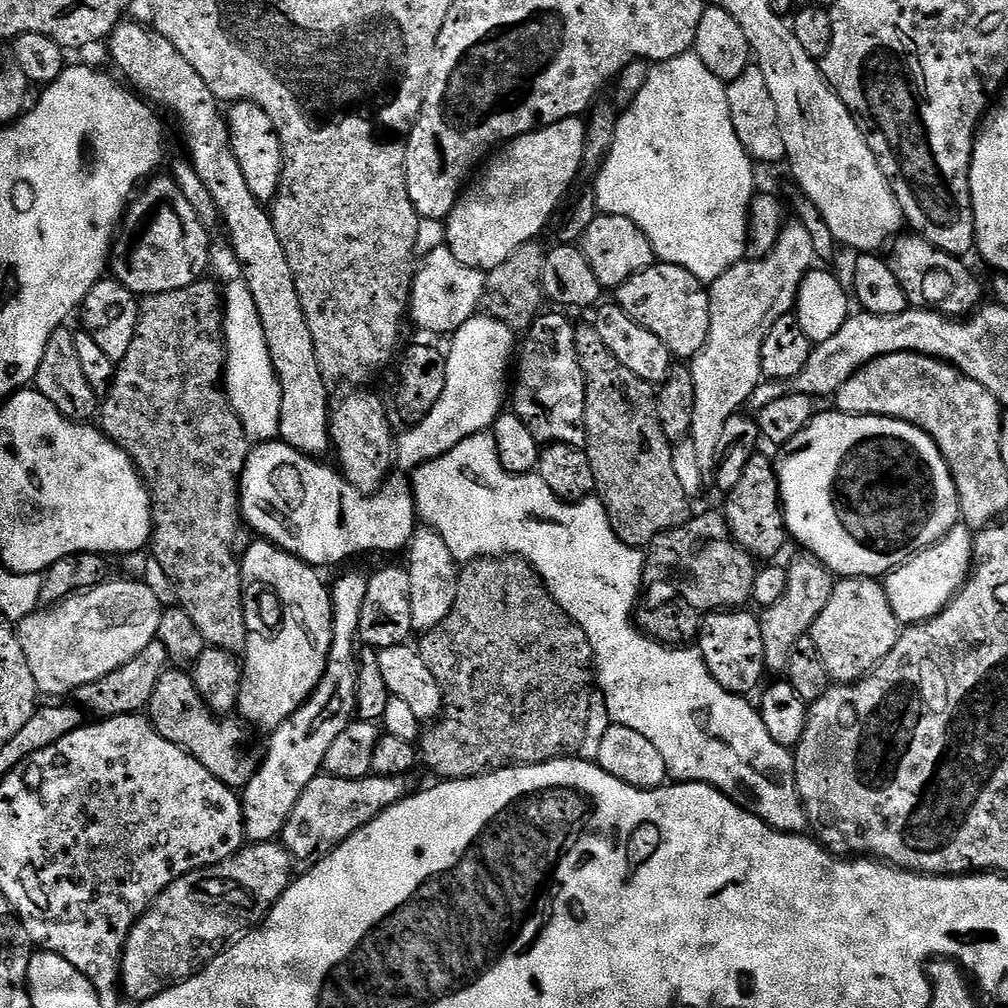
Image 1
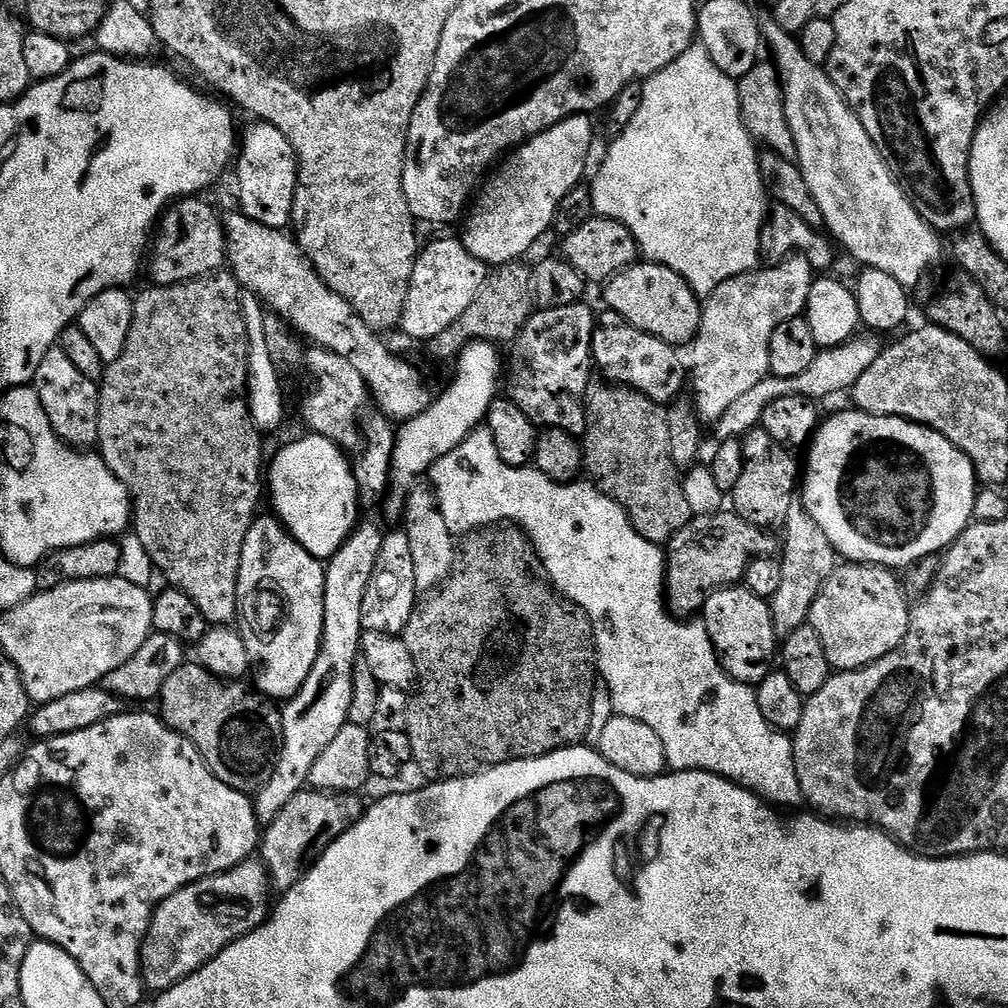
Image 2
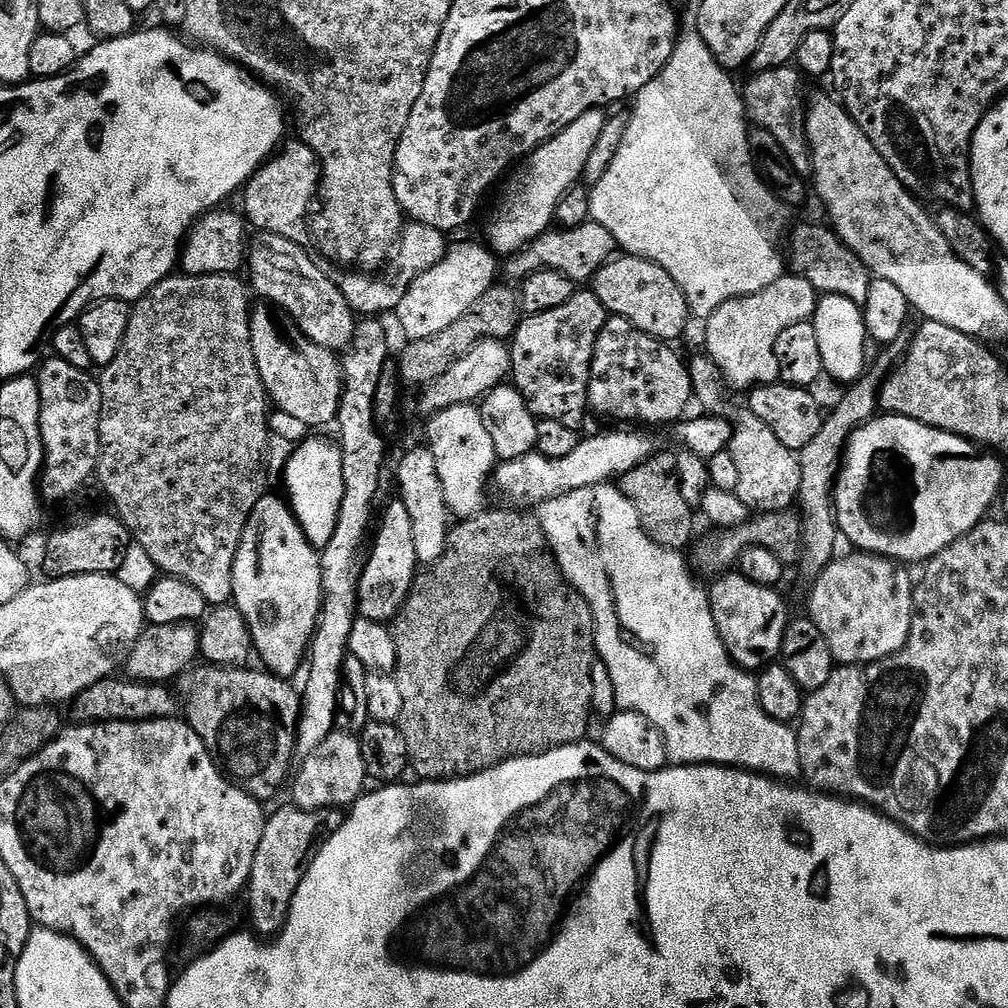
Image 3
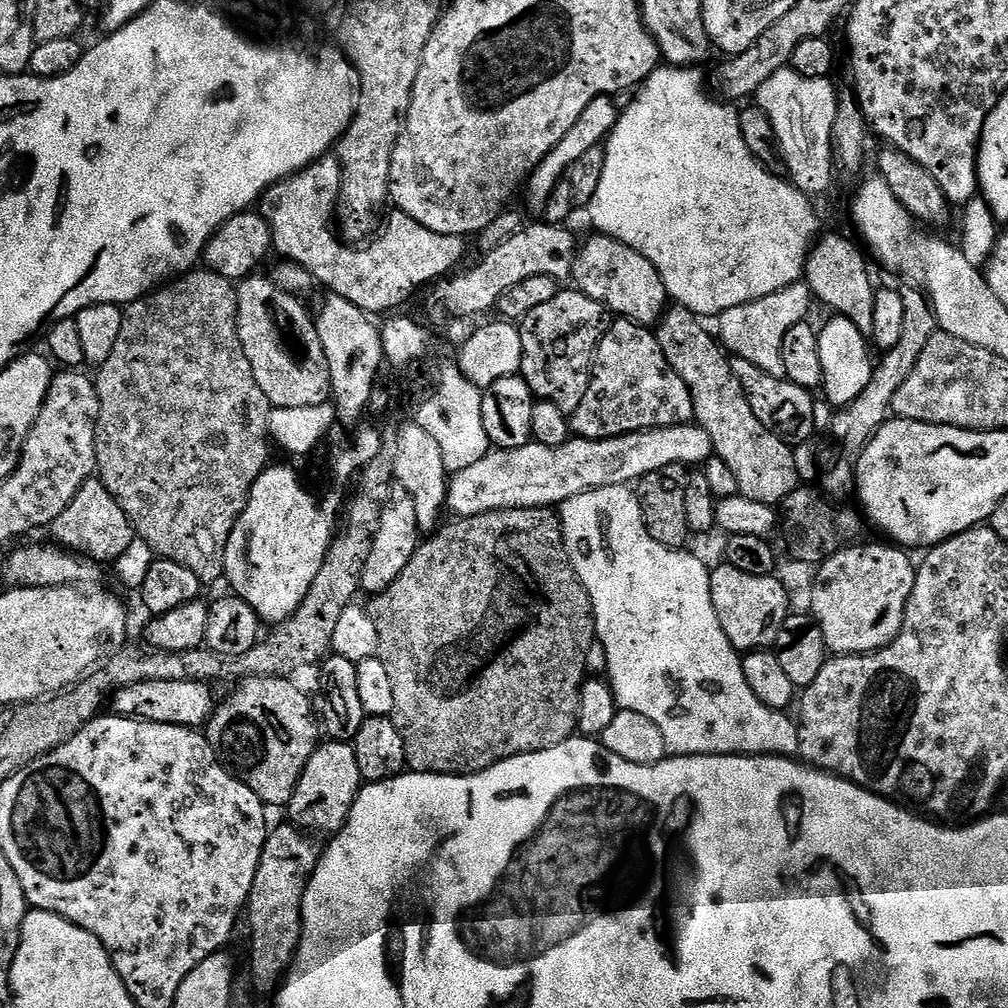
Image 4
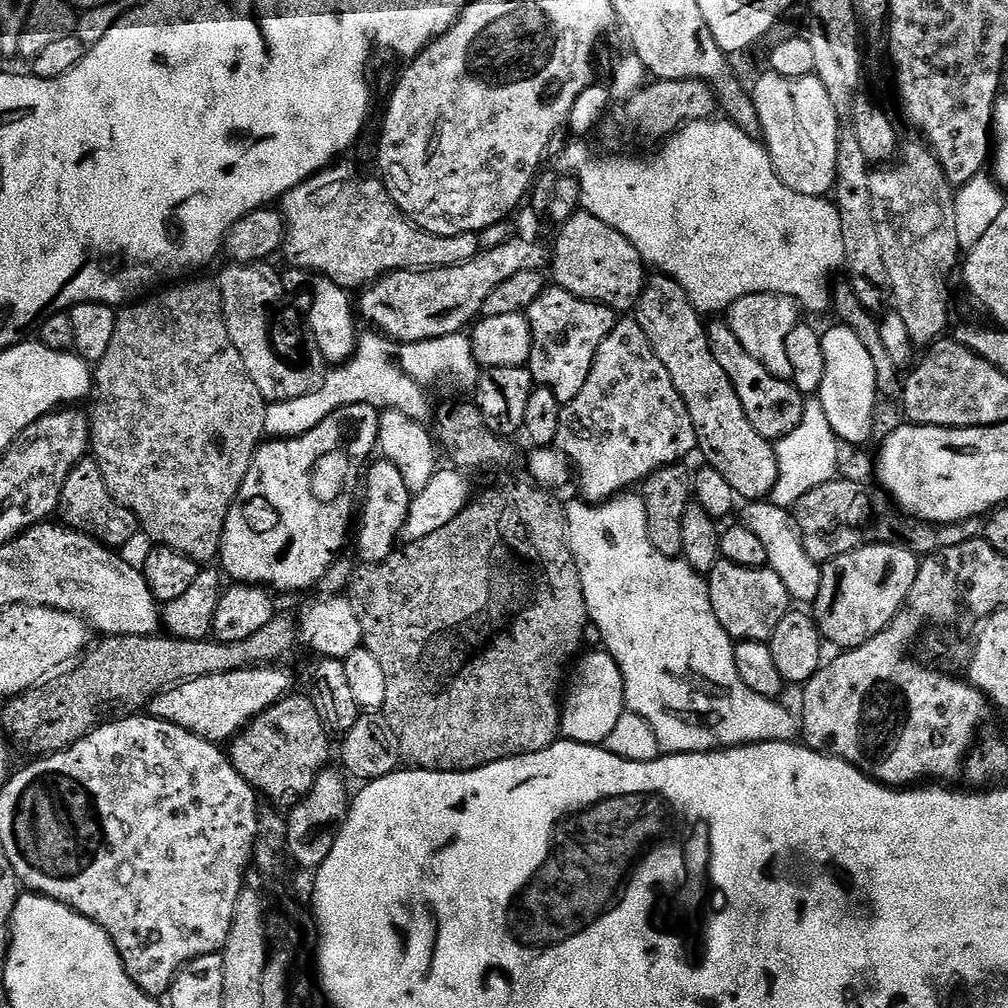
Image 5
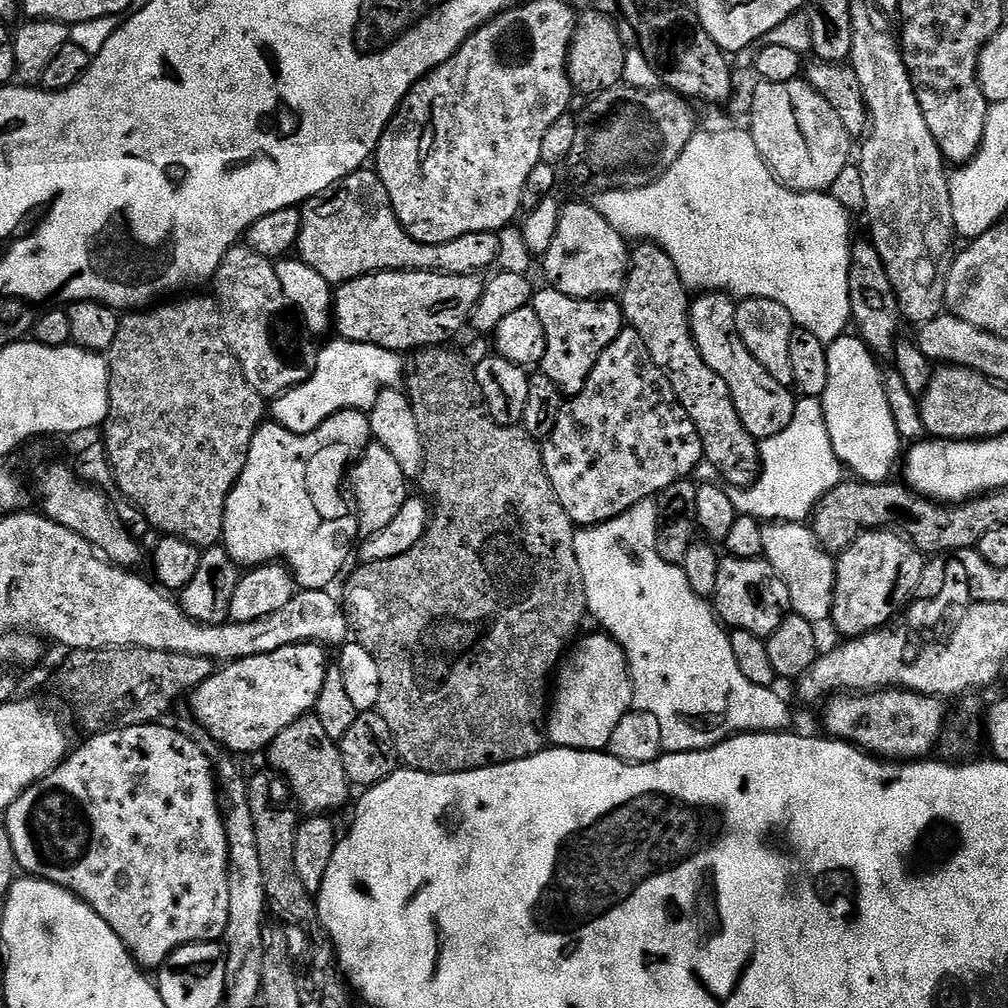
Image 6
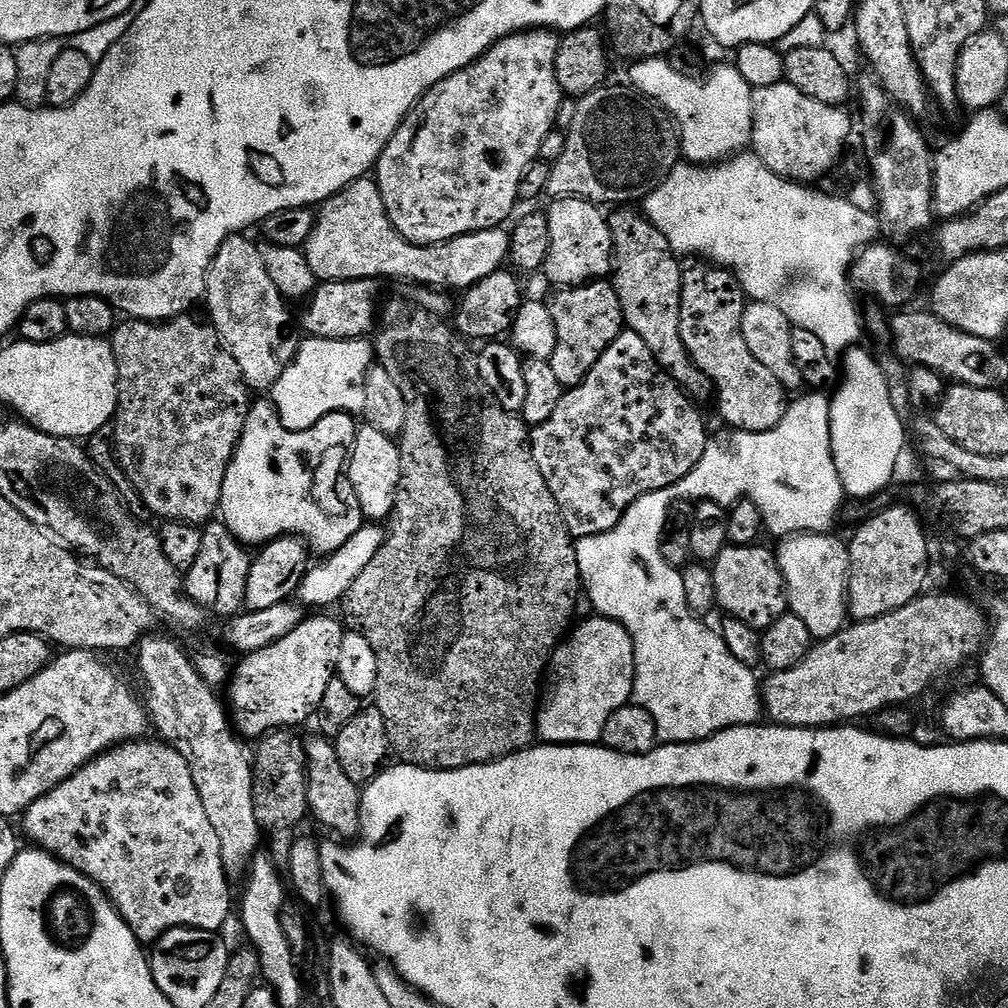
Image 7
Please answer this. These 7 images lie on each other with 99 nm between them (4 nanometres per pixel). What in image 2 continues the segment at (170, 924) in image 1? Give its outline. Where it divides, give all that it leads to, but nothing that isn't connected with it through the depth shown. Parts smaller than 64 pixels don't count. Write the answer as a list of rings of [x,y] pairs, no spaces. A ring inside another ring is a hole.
[[[249,858],[228,872],[207,876],[170,894],[170,898],[166,898],[156,907],[150,922],[150,930],[142,942],[140,973],[144,979],[145,989],[152,994],[165,992],[167,988],[172,988],[178,981],[184,980],[209,964],[223,948],[259,928],[270,915],[268,892],[270,893],[268,871],[259,859]]]

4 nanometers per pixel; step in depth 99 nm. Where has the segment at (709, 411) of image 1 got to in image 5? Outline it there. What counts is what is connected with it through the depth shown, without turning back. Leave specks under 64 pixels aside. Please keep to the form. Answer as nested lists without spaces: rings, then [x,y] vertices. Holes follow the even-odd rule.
[[[773,292],[766,294],[754,294],[734,302],[732,307],[727,309],[726,319],[734,338],[746,346],[746,354],[758,358],[770,374],[779,380],[791,380],[792,371],[790,370],[790,361],[786,354],[786,338],[790,335],[790,330],[801,319],[802,312],[795,300],[789,296],[779,296]]]

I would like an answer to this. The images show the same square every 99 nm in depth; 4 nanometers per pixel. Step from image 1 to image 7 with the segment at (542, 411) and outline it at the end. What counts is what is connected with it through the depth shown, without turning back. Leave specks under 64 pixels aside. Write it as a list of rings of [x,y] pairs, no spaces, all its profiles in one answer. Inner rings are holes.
[[[608,282],[582,284],[575,288],[560,288],[547,301],[554,320],[557,342],[551,358],[551,366],[558,382],[566,390],[577,388],[594,370],[598,358],[625,331],[624,315],[616,289]]]

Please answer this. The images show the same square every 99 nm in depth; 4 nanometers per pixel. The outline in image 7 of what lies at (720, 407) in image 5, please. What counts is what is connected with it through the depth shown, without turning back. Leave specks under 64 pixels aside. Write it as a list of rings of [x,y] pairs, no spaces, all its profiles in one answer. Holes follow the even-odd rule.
[[[620,206],[613,212],[616,213],[608,216],[608,225],[612,231],[610,283],[620,299],[627,331],[638,334],[638,338],[646,342],[658,366],[693,401],[711,401],[714,396],[712,383],[706,374],[702,374],[702,370],[698,370],[682,342],[680,295],[684,274],[681,261],[664,235],[635,207]]]

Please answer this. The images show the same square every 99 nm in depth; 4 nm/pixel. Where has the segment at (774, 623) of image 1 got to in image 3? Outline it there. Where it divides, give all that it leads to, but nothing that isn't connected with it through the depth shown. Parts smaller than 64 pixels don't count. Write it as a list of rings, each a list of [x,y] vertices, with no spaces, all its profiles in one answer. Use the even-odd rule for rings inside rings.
[[[902,335],[902,336],[899,336],[899,338],[897,338],[897,340],[895,340],[894,343],[883,345],[883,347],[881,347],[879,349],[879,351],[877,351],[880,353],[877,354],[876,361],[874,361],[873,364],[871,361],[871,363],[869,363],[867,365],[867,367],[865,367],[862,375],[860,375],[860,377],[858,377],[856,379],[855,384],[849,384],[849,385],[847,385],[847,387],[845,387],[843,389],[843,391],[841,391],[844,393],[841,394],[840,401],[838,401],[837,404],[834,405],[832,409],[830,409],[830,410],[827,409],[826,415],[824,417],[824,421],[822,422],[822,426],[818,430],[818,434],[814,434],[814,439],[811,442],[806,442],[806,446],[798,454],[799,458],[800,458],[800,469],[802,470],[802,486],[798,486],[798,515],[800,518],[800,535],[802,537],[802,555],[800,558],[798,568],[799,568],[799,571],[800,570],[804,571],[805,574],[808,575],[808,578],[815,578],[815,577],[819,576],[820,571],[823,568],[825,568],[825,566],[827,566],[827,564],[832,563],[834,557],[837,555],[836,540],[838,541],[838,529],[836,526],[836,519],[834,517],[834,505],[832,503],[832,494],[834,491],[834,485],[836,483],[836,477],[839,473],[840,465],[842,463],[842,457],[844,454],[844,450],[845,450],[845,448],[848,447],[848,440],[850,439],[850,437],[852,437],[852,435],[854,434],[854,430],[856,428],[860,427],[860,425],[866,423],[867,420],[873,419],[873,417],[875,417],[877,415],[878,405],[880,403],[880,387],[883,386],[885,380],[887,380],[887,378],[888,378],[888,375],[890,375],[892,373],[893,368],[895,368],[896,365],[900,363],[904,353],[908,351],[909,343],[910,343],[909,337],[907,335]]]

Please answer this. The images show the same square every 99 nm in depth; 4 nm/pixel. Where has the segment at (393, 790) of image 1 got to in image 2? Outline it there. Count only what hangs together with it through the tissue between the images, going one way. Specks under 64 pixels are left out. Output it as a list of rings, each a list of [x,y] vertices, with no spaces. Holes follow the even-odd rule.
[[[305,790],[294,794],[278,818],[263,829],[258,845],[258,856],[268,871],[268,879],[277,893],[288,892],[320,859],[324,851],[352,825],[364,817],[366,804],[355,792],[322,792]]]

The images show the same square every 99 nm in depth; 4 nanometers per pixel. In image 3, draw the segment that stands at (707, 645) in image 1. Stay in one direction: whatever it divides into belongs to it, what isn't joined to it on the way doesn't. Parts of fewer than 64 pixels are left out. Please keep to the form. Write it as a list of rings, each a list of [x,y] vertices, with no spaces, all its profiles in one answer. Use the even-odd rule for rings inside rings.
[[[724,574],[713,579],[708,592],[708,601],[712,604],[714,626],[730,654],[730,658],[738,667],[745,670],[763,670],[779,657],[782,650],[782,638],[790,619],[788,608],[779,596],[776,588],[758,586],[758,582],[750,582],[750,578],[742,578],[739,574]]]

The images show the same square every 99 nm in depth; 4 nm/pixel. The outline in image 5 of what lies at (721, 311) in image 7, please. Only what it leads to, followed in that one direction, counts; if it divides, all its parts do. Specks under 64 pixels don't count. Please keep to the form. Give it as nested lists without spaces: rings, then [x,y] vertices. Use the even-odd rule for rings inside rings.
[[[716,318],[713,324],[707,325],[710,354],[718,361],[718,366],[726,370],[726,378],[734,386],[738,394],[738,402],[742,402],[742,410],[746,410],[746,418],[750,418],[750,426],[762,434],[762,438],[770,441],[781,440],[790,434],[790,430],[798,430],[798,422],[802,422],[806,397],[792,384],[791,380],[779,380],[750,354],[746,354],[746,346],[734,338],[727,319]]]

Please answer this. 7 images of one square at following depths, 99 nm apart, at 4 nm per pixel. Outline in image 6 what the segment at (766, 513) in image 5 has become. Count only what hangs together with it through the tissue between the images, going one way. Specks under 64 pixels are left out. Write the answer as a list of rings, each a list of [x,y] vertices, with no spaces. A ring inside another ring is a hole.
[[[768,522],[762,530],[763,559],[786,582],[786,590],[790,590],[791,611],[795,615],[806,618],[811,624],[823,625],[832,615],[834,602],[834,586],[836,585],[836,560],[833,553],[827,552],[818,542],[807,523],[782,524]]]

